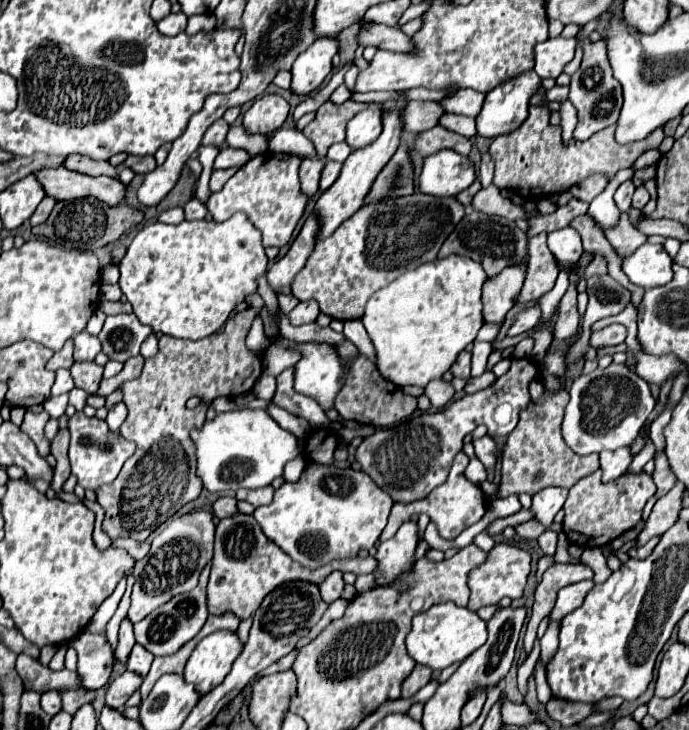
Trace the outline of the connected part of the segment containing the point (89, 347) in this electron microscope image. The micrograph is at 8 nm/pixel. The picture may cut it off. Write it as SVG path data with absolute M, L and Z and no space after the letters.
M81 331L79 335L73 337L73 343L75 343L75 361L93 361L95 355L101 351L101 343L97 337L89 335L87 331Z

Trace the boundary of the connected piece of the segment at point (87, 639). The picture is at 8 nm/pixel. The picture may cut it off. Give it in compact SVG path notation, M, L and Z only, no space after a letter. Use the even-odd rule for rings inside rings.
M83 631L71 641L71 647L77 651L79 685L85 689L101 689L107 685L113 669L113 649L107 637Z

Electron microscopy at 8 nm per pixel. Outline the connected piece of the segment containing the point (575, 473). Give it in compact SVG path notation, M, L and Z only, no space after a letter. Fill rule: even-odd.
M569 345L549 349L547 355L539 361L539 371L541 375L555 375L561 383L557 393L545 391L539 399L533 399L529 407L525 407L519 413L519 423L517 427L509 433L507 441L501 447L501 483L497 487L497 497L505 499L509 495L519 495L519 493L529 493L535 495L537 491L545 487L571 487L575 485L581 477L591 475L593 471L599 469L599 455L575 455L563 441L561 437L561 421L563 421L563 411L567 405L567 391L565 391L565 377L567 377L567 365L565 357L569 353Z

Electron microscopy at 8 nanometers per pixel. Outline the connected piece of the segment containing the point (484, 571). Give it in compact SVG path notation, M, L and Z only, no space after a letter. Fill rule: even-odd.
M497 543L487 553L487 559L469 573L467 587L471 591L471 597L469 597L467 609L479 611L485 605L497 605L503 597L511 597L511 599L521 597L529 571L531 571L531 555L527 551L523 551L515 545L509 545L509 543Z

